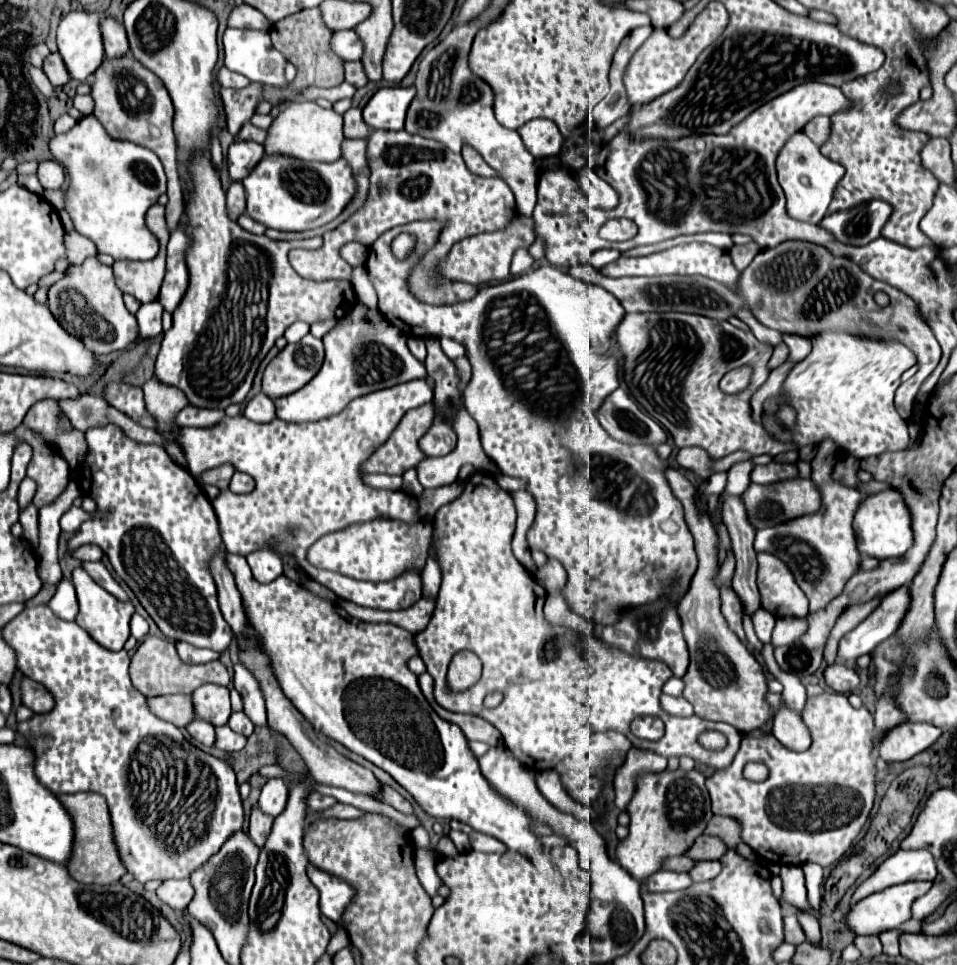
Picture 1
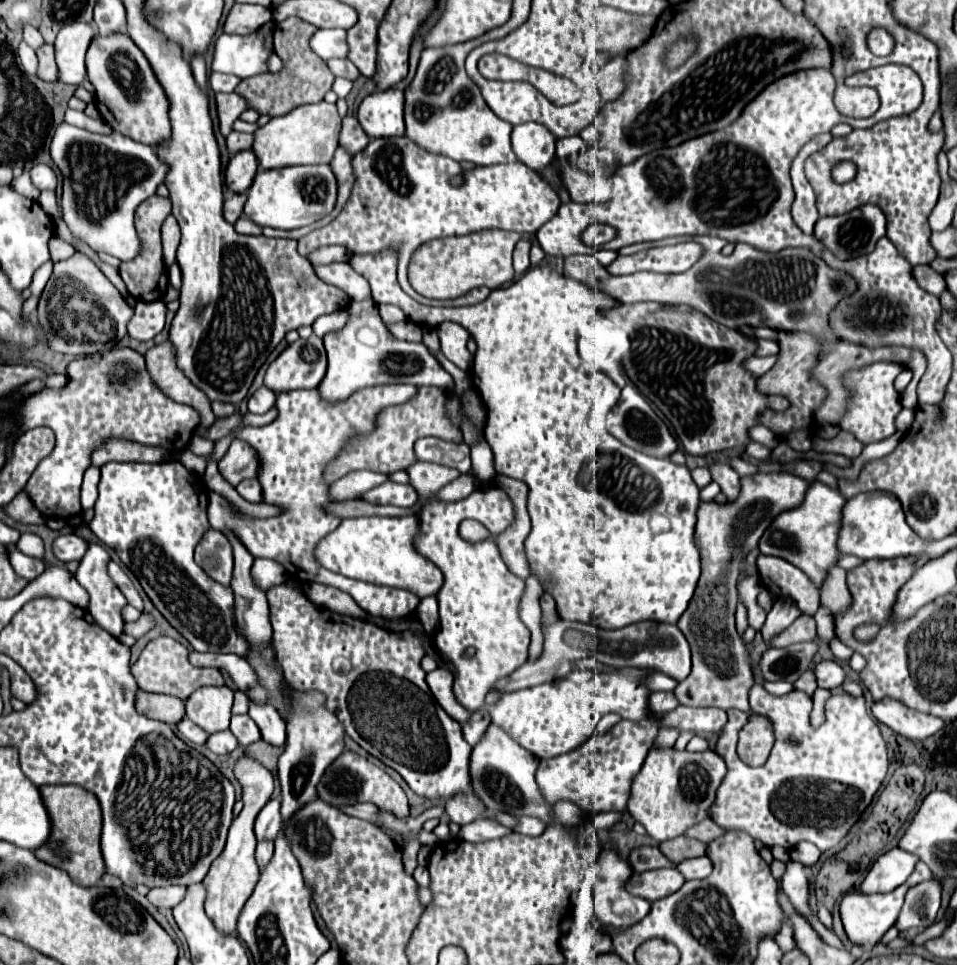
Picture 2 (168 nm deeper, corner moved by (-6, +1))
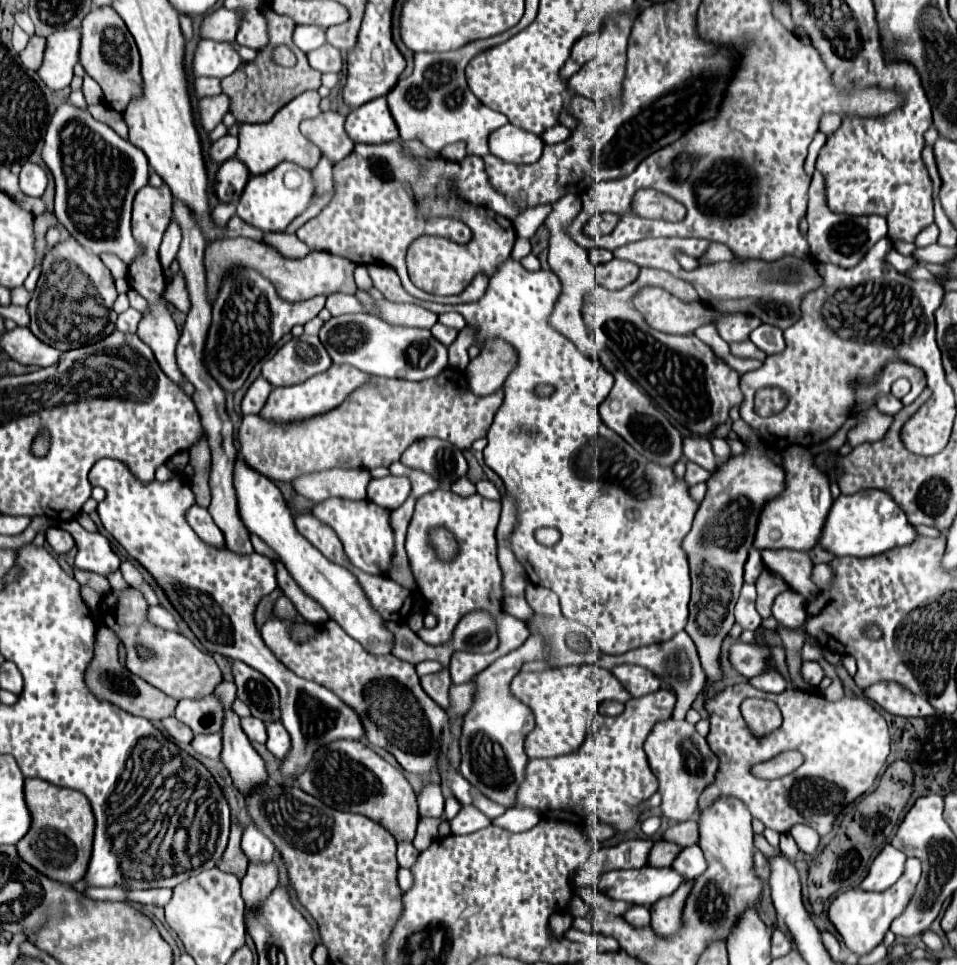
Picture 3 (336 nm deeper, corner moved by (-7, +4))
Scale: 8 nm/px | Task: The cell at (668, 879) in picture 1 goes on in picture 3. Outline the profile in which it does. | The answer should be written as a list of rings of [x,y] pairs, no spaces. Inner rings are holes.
[[[651,868],[643,870],[611,870],[601,876],[597,890],[603,890],[613,900],[625,900],[631,904],[651,906],[663,896],[673,894],[683,882],[673,868]]]

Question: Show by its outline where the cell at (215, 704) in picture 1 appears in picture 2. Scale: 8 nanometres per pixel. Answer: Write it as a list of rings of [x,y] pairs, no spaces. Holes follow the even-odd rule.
[[[200,687],[186,701],[186,717],[208,733],[224,731],[230,725],[234,693],[230,687]]]

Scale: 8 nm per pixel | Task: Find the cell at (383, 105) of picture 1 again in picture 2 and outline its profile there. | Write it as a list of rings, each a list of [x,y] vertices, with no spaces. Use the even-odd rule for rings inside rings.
[[[384,89],[368,95],[358,107],[358,121],[370,139],[404,135],[404,91]]]

